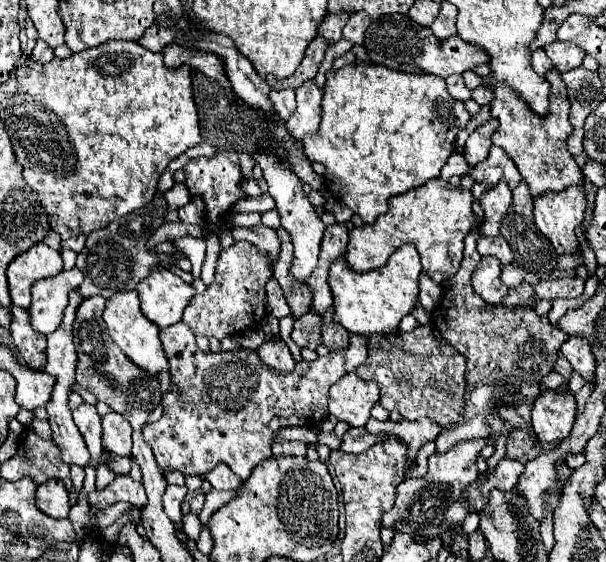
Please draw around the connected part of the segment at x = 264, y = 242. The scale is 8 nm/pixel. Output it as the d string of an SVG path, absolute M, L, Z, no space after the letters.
M262 223L254 225L254 227L232 227L232 237L236 241L248 241L252 245L256 245L258 249L270 253L270 261L274 263L278 257L278 249L280 249L280 241L276 237L276 231L270 227L264 227Z

